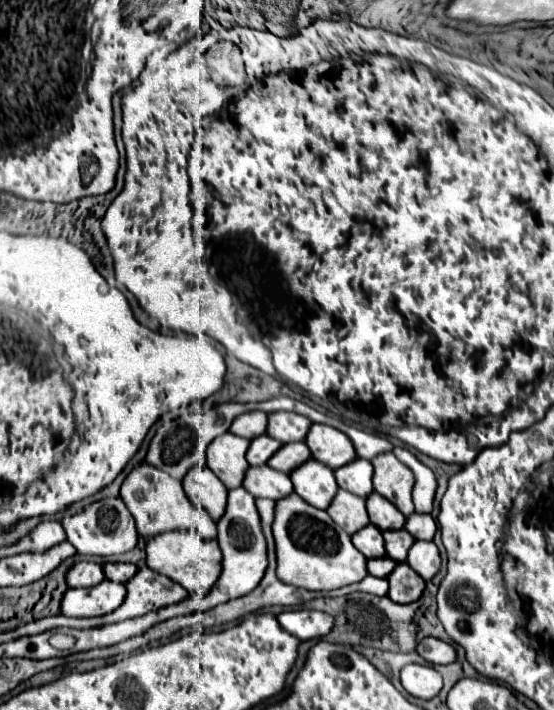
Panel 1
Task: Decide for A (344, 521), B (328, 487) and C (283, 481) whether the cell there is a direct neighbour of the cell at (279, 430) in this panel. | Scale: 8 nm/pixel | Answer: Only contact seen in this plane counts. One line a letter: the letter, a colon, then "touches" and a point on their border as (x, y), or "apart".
A: apart
B: apart
C: apart

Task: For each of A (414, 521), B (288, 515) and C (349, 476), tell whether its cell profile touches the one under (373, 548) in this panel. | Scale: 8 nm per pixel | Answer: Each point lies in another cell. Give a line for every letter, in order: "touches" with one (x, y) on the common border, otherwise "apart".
A: apart
B: touches (357, 548)
C: apart

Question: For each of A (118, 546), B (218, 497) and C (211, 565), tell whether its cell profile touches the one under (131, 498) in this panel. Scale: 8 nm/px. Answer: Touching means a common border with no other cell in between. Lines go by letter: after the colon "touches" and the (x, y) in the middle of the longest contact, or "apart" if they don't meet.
A: touches (130, 513)
B: touches (185, 493)
C: touches (170, 530)

